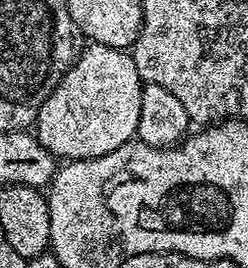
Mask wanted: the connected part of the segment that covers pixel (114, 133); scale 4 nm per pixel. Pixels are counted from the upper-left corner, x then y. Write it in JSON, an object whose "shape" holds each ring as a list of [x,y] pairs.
{"shape":[[[89,42],[87,46],[85,51],[83,48],[77,54],[75,62],[60,78],[60,84],[53,89],[36,115],[34,124],[36,140],[60,161],[97,159],[106,153],[114,153],[114,149],[137,138],[136,130],[142,113],[144,83],[138,77],[138,69],[134,69],[131,54],[127,50],[101,43]]]}

